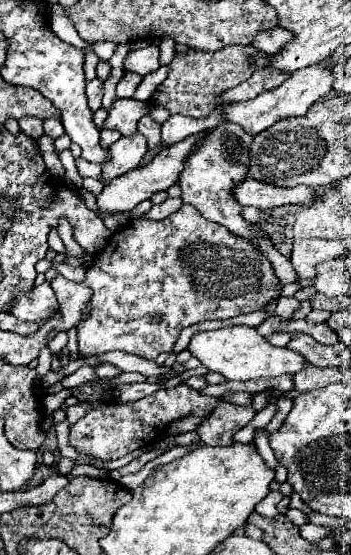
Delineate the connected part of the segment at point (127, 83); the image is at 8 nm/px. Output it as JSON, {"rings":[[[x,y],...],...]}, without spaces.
{"rings":[[[124,73],[124,77],[120,79],[120,83],[116,85],[116,95],[118,97],[134,97],[134,91],[138,89],[138,85],[142,83],[142,75],[136,73]]]}

